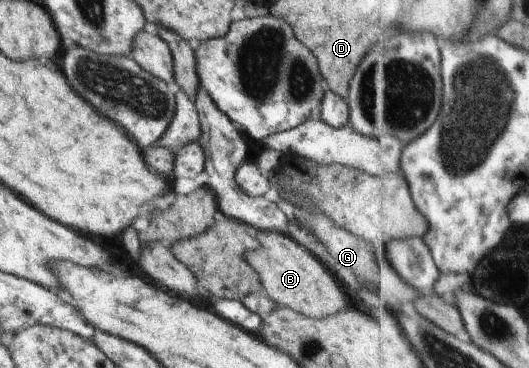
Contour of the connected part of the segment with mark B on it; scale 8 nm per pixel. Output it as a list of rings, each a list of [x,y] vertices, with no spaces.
[[[256,230],[256,249],[244,253],[244,261],[256,272],[264,293],[275,304],[286,306],[310,318],[328,317],[338,309],[348,308],[347,296],[339,282],[304,246],[288,235]]]

